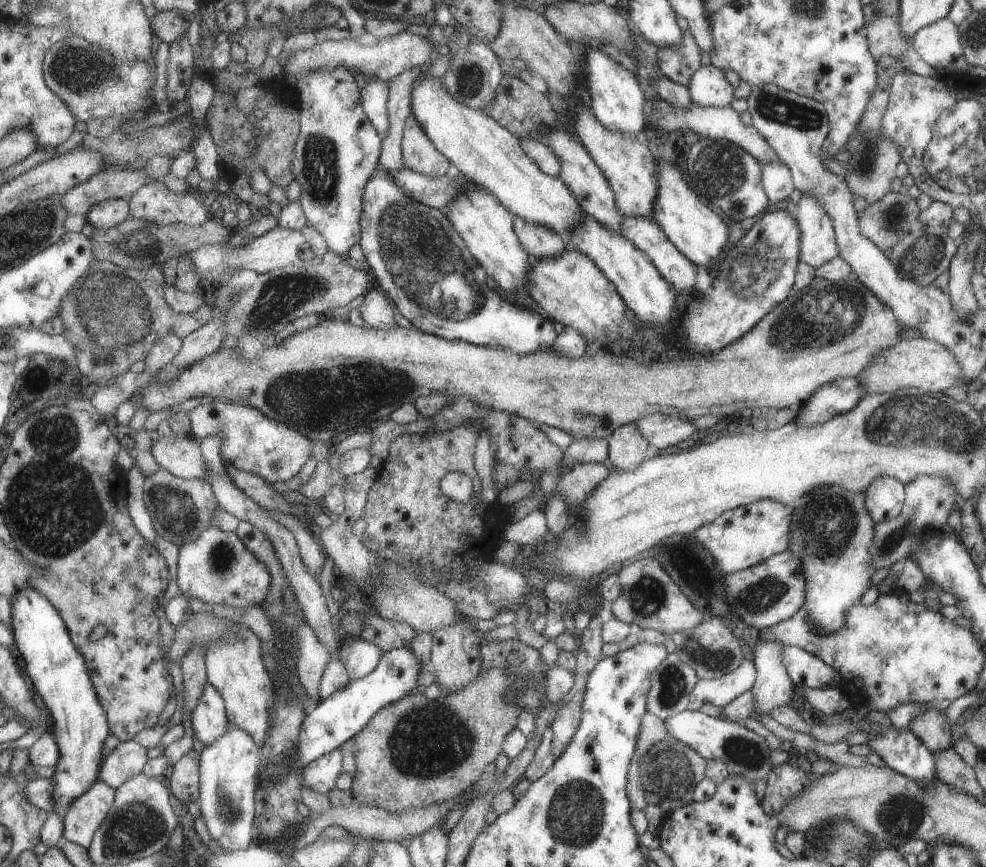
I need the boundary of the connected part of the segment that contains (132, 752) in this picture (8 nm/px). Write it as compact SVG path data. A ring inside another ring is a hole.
M135 741L123 742L107 756L100 780L106 781L118 790L131 778L142 773L148 759L145 747Z

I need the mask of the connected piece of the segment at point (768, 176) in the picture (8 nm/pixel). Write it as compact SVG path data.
M762 163L762 182L772 204L785 204L794 192L795 184L790 169L782 163Z

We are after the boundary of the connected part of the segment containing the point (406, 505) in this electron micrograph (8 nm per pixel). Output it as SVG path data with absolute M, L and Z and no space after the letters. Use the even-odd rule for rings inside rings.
M472 425L429 435L413 432L397 436L368 491L361 512L367 529L360 538L364 546L386 559L418 564L414 574L452 599L458 612L475 622L494 619L507 608L506 601L488 600L485 584L473 577L473 567L478 560L496 562L493 551L502 539L498 528L509 522L505 517L509 506L497 502L485 513L476 510L482 492L474 467L474 448L479 436ZM449 471L460 471L471 478L473 491L466 503L458 503L440 491L440 480Z

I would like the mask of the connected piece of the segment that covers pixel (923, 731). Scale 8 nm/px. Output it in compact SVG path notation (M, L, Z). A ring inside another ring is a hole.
M926 707L908 723L909 729L934 753L948 749L952 744L952 727L944 710Z

